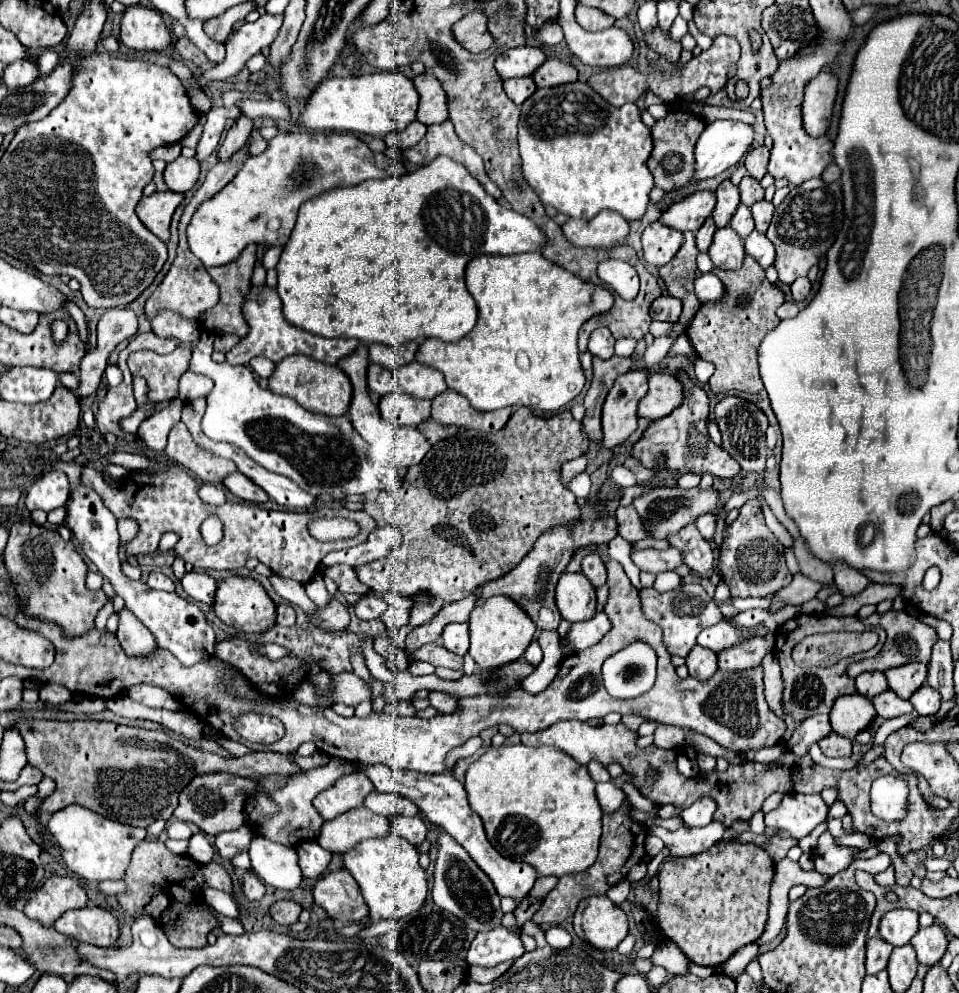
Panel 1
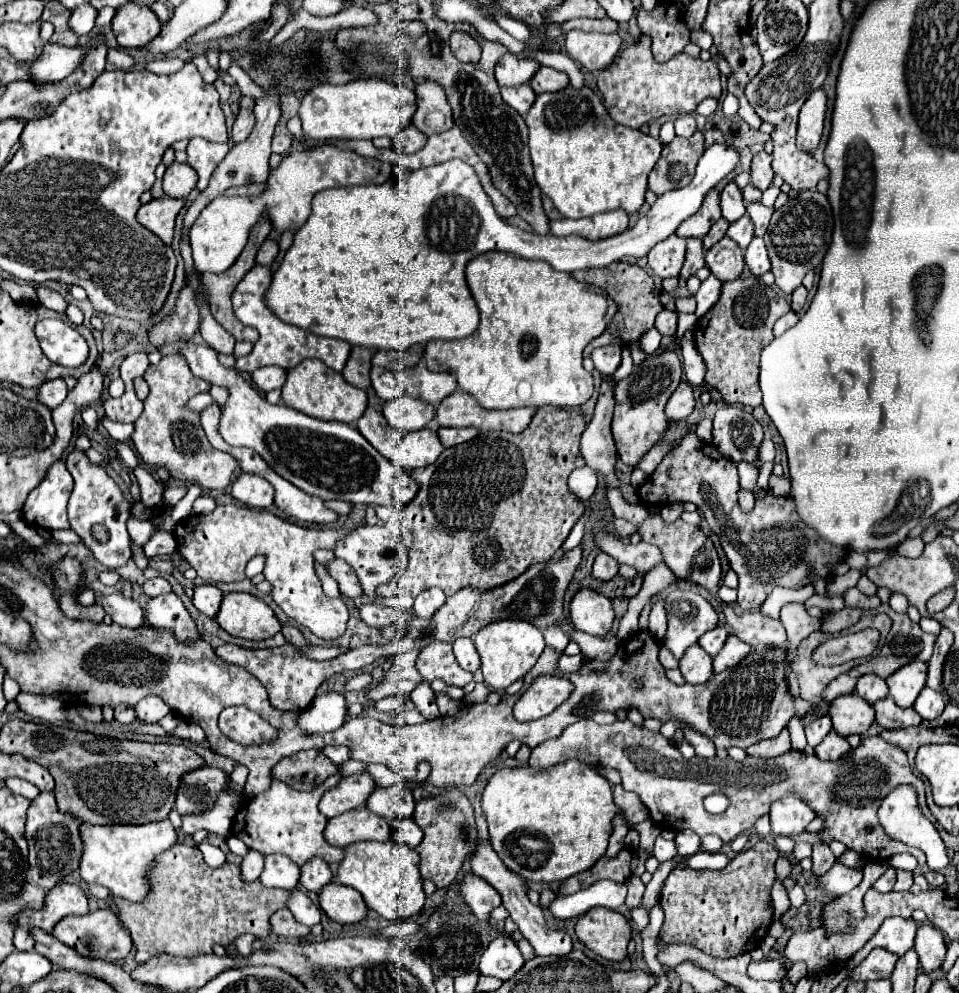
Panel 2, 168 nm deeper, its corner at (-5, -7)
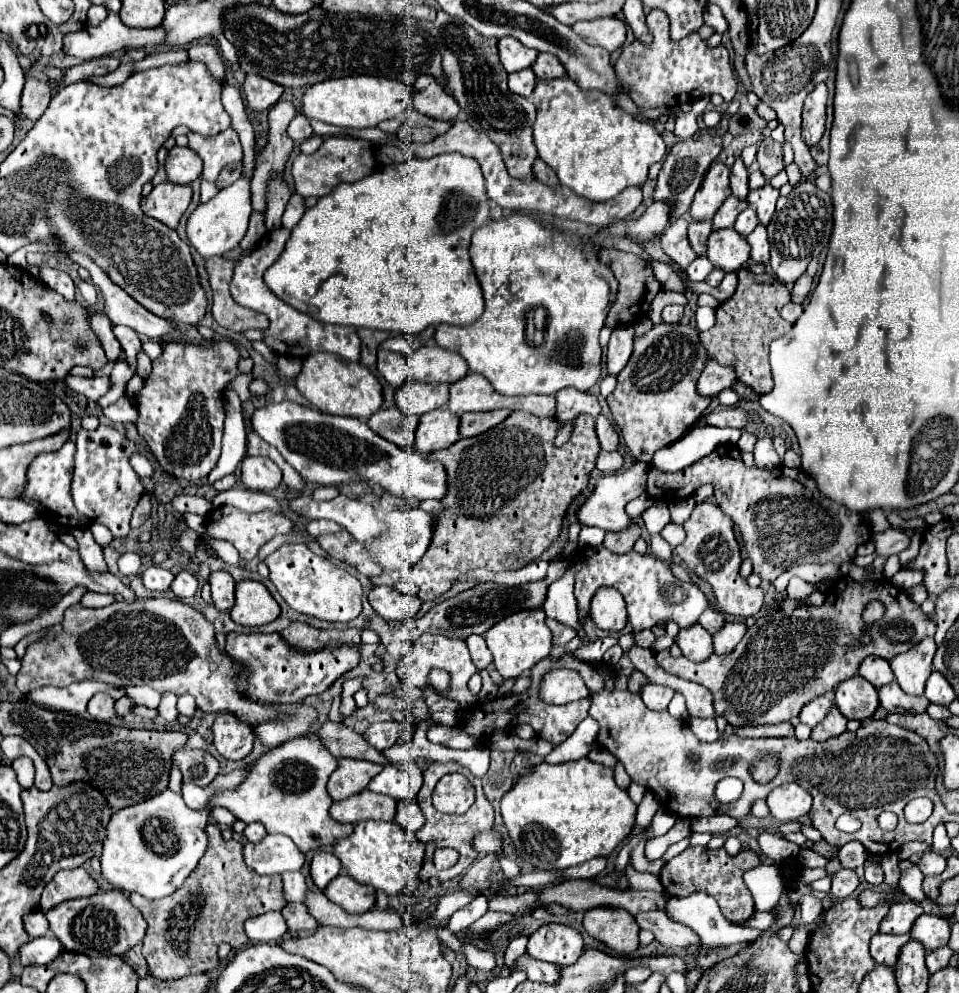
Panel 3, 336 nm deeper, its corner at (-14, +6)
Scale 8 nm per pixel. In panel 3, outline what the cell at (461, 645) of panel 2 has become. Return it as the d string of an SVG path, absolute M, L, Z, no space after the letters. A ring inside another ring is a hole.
M472 635L470 639L466 639L466 643L468 643L472 661L474 661L474 665L478 667L478 671L486 669L486 667L492 663L492 655L490 655L490 649L486 647L484 637L480 637L480 635Z

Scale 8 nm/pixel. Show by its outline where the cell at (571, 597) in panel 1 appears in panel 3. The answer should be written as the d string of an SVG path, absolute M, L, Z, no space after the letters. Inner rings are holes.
M602 587L602 591L598 591L592 599L590 619L602 631L612 631L612 633L622 631L624 625L628 623L626 603L622 595L610 587Z

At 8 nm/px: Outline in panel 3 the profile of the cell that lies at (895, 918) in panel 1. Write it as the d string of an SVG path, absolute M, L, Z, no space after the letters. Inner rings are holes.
M910 899L892 903L888 915L880 923L882 933L910 933L914 921L924 913L922 905Z

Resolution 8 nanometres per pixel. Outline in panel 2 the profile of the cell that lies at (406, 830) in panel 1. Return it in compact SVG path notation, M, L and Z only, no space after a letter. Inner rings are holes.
M413 818L393 820L391 822L391 836L399 844L407 844L411 848L417 848L417 844L421 844L421 840L423 840L423 830L417 826L417 822Z

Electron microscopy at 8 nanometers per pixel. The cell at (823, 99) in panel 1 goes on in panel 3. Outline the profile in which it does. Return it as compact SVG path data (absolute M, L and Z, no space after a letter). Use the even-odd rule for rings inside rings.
M818 83L818 87L814 87L814 91L806 97L802 113L802 139L808 147L816 145L822 139L826 121L826 99L828 91L824 83Z

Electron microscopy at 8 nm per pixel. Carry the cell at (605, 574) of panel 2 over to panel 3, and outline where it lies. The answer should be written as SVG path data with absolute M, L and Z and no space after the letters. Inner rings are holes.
M636 521L630 523L628 529L624 531L614 531L614 533L606 533L606 539L604 539L604 547L608 547L610 551L614 553L626 553L634 547L636 539L640 537L640 527Z

